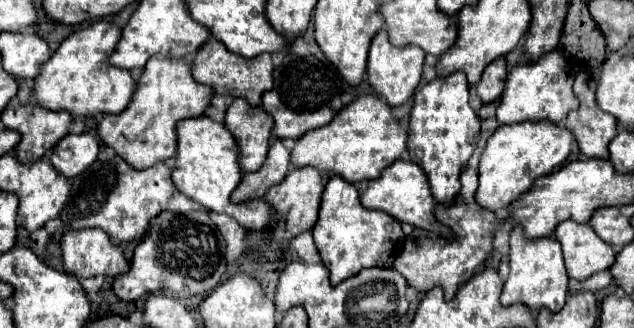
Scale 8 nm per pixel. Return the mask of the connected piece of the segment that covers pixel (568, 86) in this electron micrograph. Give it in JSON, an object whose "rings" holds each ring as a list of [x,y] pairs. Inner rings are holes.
{"rings":[[[548,52],[544,54],[536,64],[520,62],[506,80],[506,90],[500,100],[500,106],[496,110],[498,122],[500,124],[512,124],[512,122],[540,122],[540,120],[550,120],[560,124],[566,114],[576,108],[578,100],[572,92],[574,84],[574,72],[568,64],[568,60],[558,52]]]}

